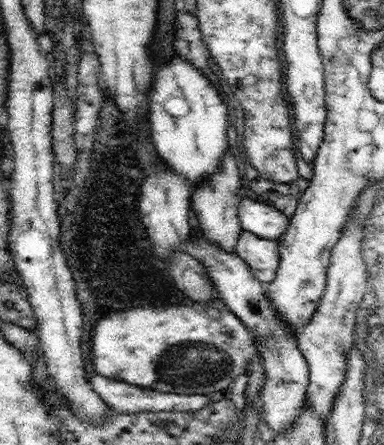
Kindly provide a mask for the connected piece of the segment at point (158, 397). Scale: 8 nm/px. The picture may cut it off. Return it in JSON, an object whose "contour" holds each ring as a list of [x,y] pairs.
{"contour":[[[96,372],[89,376],[91,388],[110,407],[119,413],[137,414],[139,411],[199,411],[209,405],[207,395],[180,395],[159,392],[121,382]]]}

